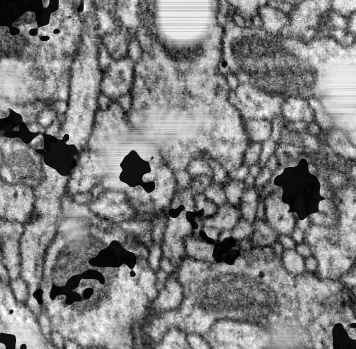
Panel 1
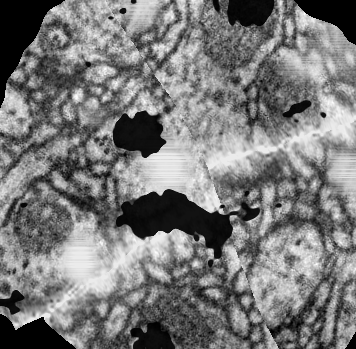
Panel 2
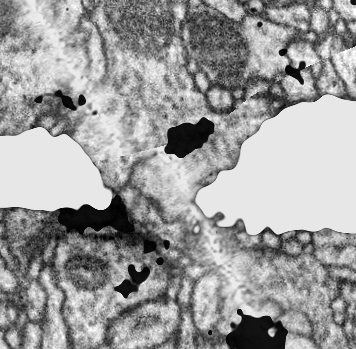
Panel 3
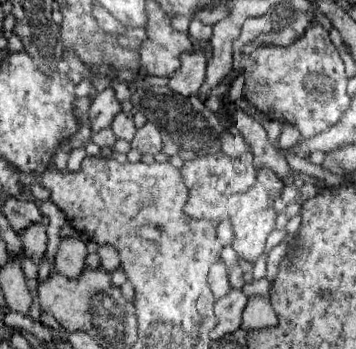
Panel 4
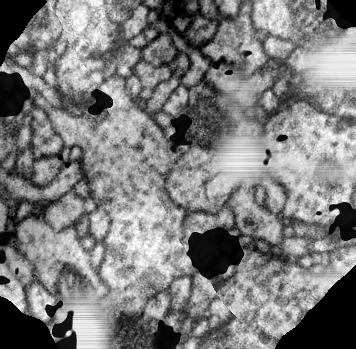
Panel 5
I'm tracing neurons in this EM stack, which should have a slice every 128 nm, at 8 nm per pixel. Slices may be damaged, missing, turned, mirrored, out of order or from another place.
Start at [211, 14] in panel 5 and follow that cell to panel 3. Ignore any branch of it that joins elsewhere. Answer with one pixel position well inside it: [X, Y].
[295, 321]

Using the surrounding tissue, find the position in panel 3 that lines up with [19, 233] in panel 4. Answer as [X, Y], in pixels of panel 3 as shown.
[339, 89]

